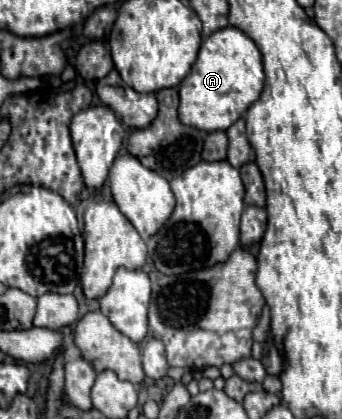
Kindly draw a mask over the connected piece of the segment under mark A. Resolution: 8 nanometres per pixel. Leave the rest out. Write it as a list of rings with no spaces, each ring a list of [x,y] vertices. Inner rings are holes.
[[[236,27],[212,33],[200,47],[192,71],[180,83],[180,121],[200,131],[226,131],[260,97],[264,69],[258,47]]]

